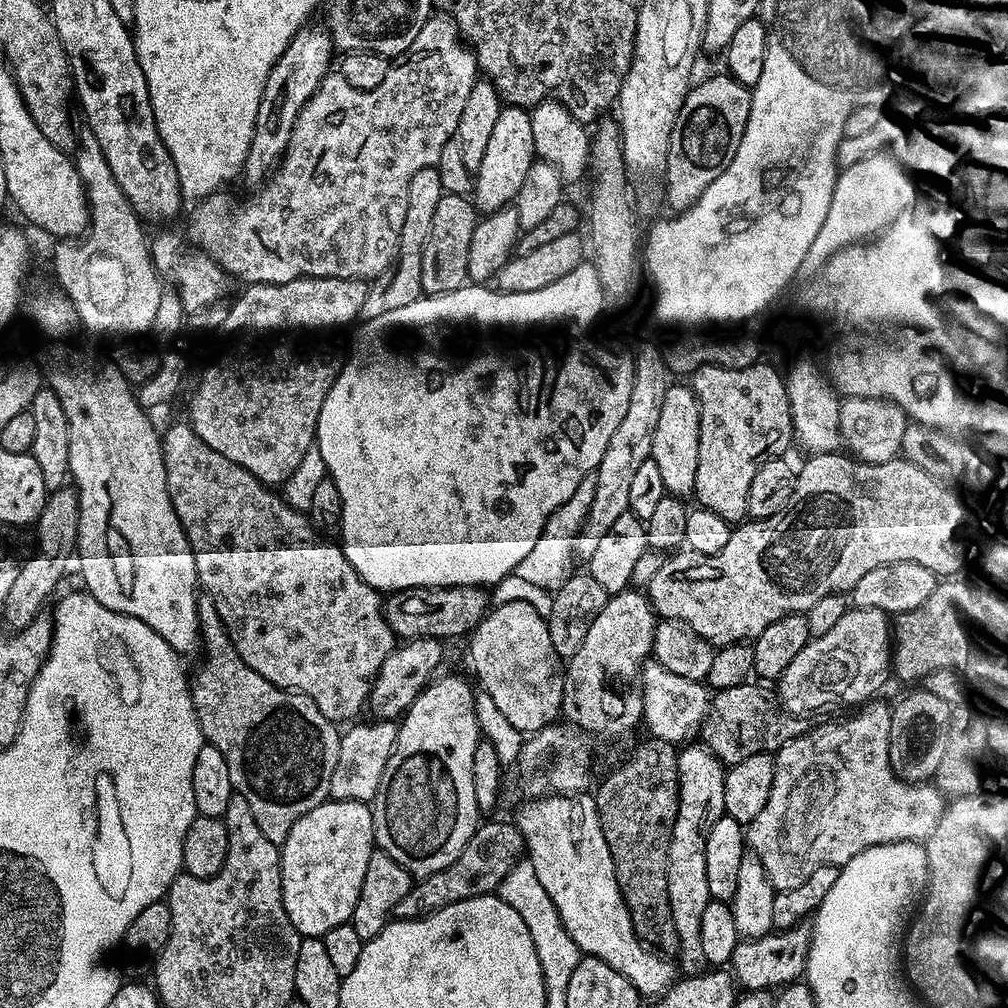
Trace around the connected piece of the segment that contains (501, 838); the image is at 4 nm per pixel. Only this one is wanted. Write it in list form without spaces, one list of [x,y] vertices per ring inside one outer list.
[[[496,820],[490,821],[489,824],[481,823],[470,842],[466,842],[462,854],[458,854],[458,858],[454,858],[454,862],[450,862],[446,870],[438,870],[438,874],[430,874],[413,883],[410,894],[406,894],[402,902],[398,902],[394,913],[395,919],[420,920],[454,902],[495,893],[506,874],[514,870],[514,866],[525,852],[524,839],[515,823],[499,824]]]

